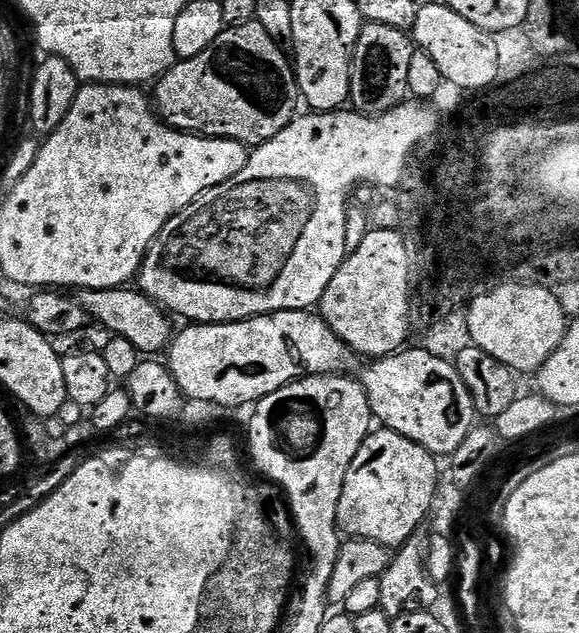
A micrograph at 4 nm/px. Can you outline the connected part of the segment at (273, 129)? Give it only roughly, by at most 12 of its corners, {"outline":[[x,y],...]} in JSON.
{"outline":[[227,27],[157,80],[176,131],[267,143],[299,114],[287,52]]}

